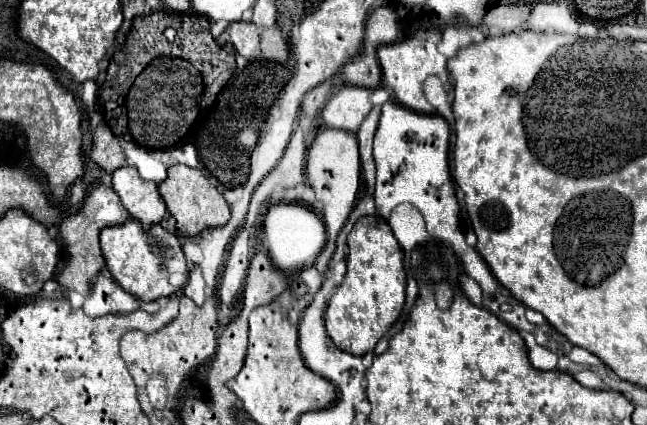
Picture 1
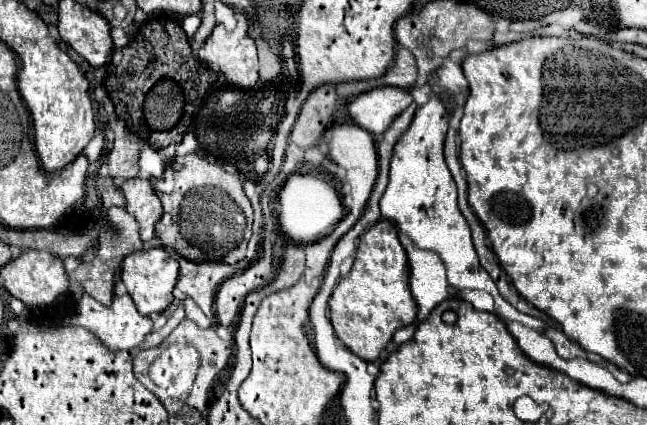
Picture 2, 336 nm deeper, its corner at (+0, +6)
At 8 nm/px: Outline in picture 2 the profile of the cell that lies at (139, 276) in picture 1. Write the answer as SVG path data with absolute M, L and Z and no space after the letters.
M153 247L149 251L131 253L123 261L121 281L125 283L125 289L131 295L137 311L141 315L151 315L151 313L163 313L167 309L167 305L173 301L171 291L175 287L177 275L179 275L179 263L177 263L175 255L163 247Z

